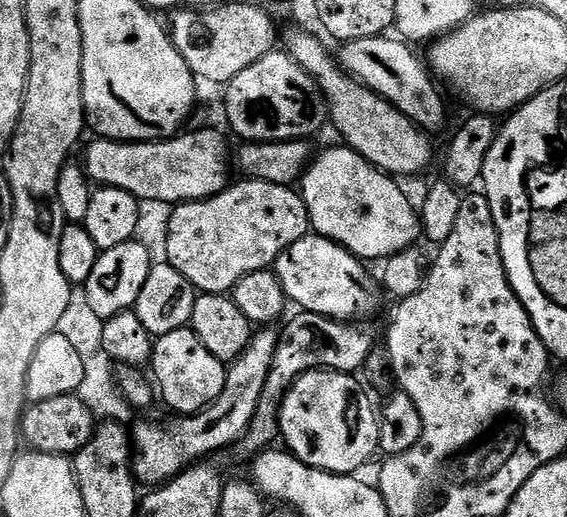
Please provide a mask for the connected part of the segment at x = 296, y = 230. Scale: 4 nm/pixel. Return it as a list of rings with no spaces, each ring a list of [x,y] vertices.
[[[257,180],[238,181],[242,182],[227,185],[216,196],[171,209],[165,261],[203,294],[229,295],[244,276],[271,269],[284,248],[312,230],[308,208],[297,189]]]

